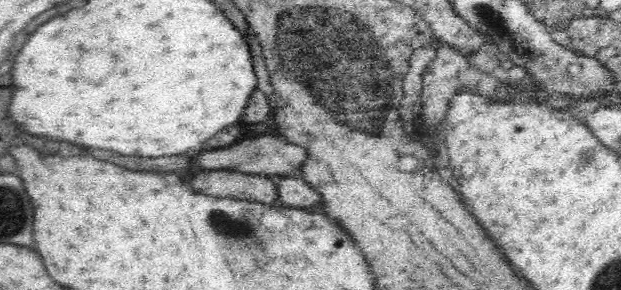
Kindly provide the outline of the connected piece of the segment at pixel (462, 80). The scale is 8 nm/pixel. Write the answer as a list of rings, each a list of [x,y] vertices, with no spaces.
[[[437,43],[435,58],[423,69],[422,93],[420,96],[422,114],[425,114],[427,124],[435,126],[435,132],[442,120],[446,118],[451,97],[460,90],[465,89],[497,99],[503,99],[509,93],[506,84],[496,79],[493,72],[483,72],[475,65],[471,65],[468,55],[457,51],[451,45]]]

